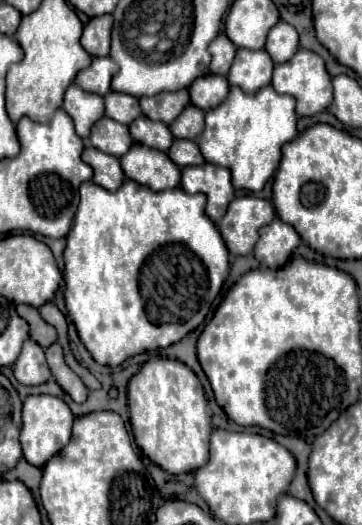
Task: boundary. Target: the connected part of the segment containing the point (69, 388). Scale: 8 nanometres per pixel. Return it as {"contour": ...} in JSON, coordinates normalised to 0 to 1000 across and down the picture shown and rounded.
{"contour":[[[160,651],[127,663],[127,686],[133,686],[133,697],[138,697],[155,728],[177,739],[177,747],[188,747],[199,754],[199,762],[232,766],[243,758],[243,739],[232,735],[232,728],[177,690],[171,663],[166,663]]]}

